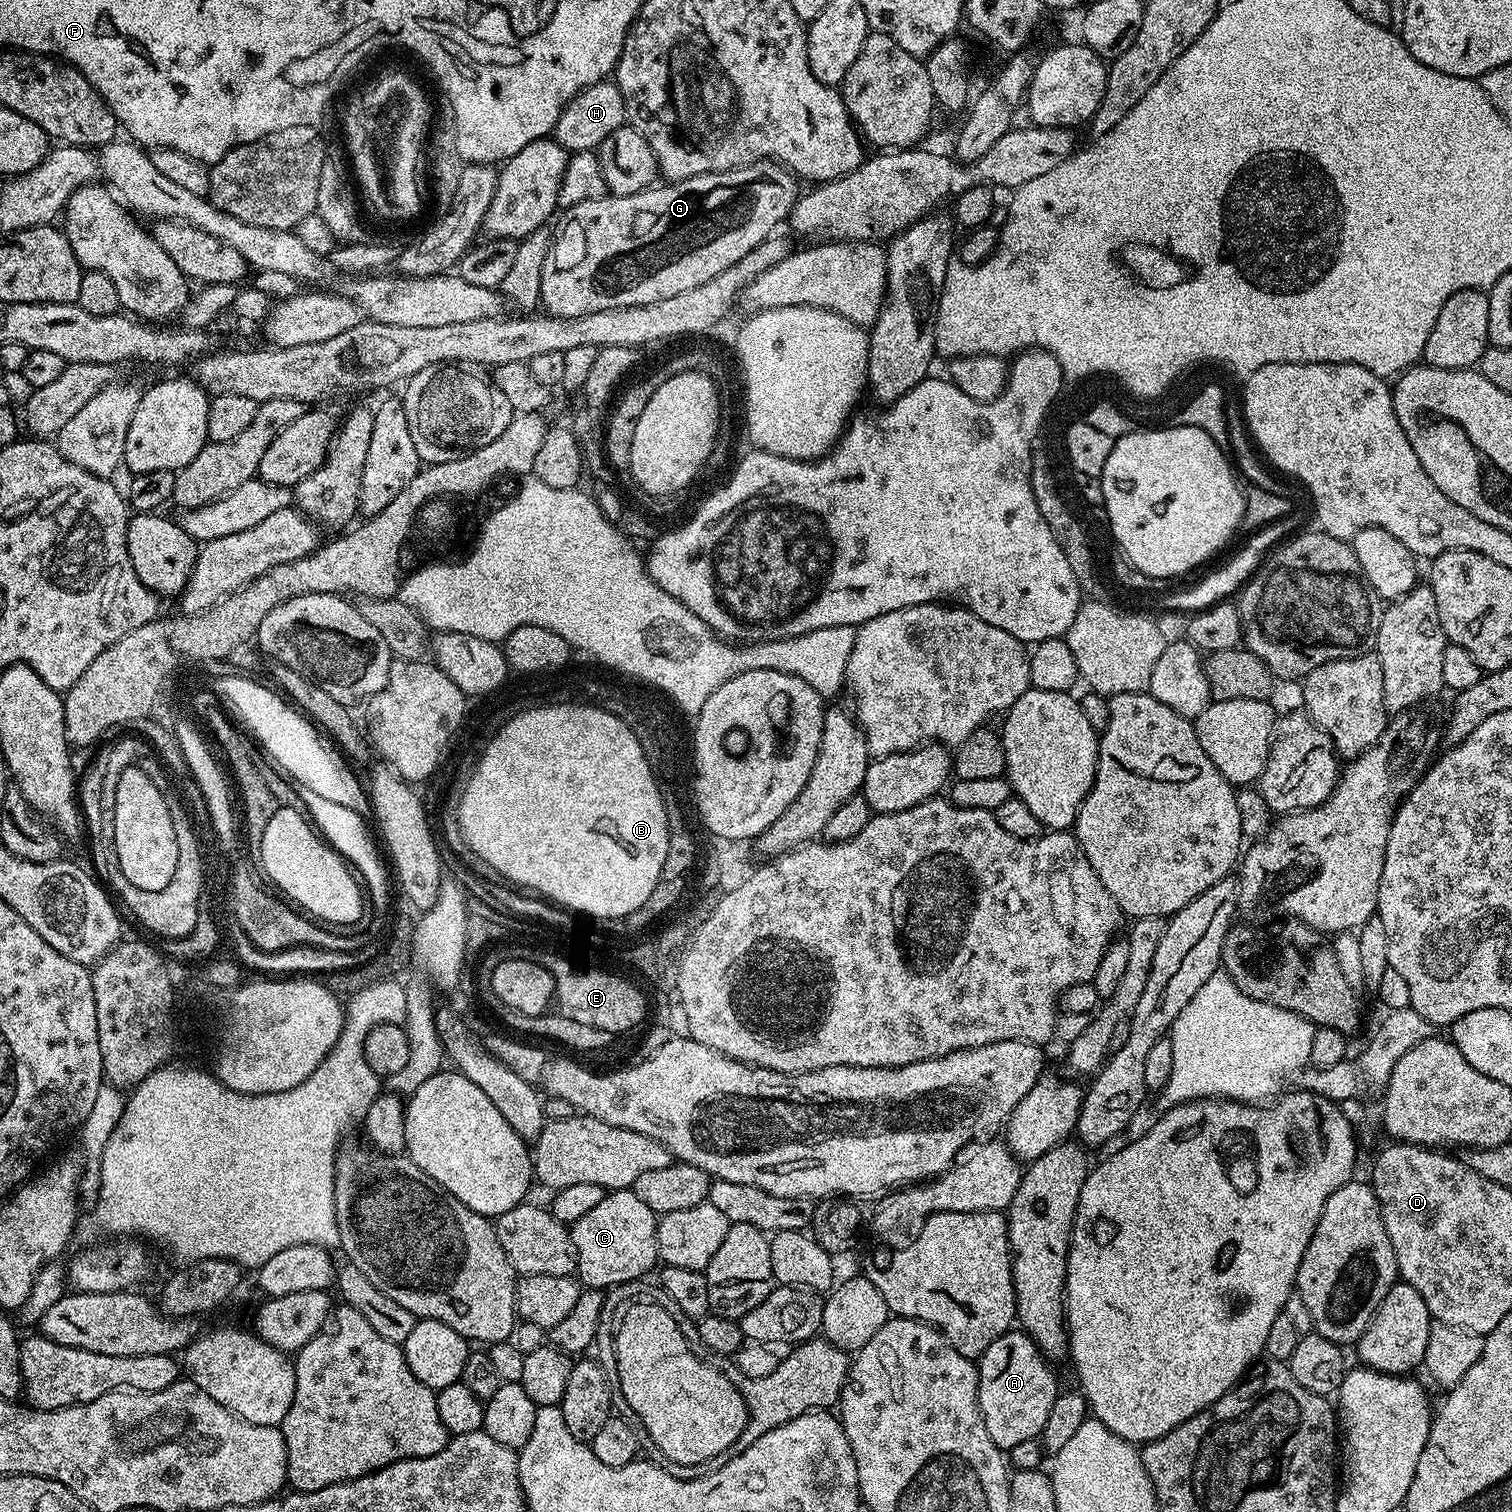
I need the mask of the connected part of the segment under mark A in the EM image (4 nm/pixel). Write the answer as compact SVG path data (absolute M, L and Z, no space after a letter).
M1023 1330L1004 1332L981 1354L978 1361L978 1406L990 1442L1002 1450L1036 1440L1058 1395L1053 1365Z

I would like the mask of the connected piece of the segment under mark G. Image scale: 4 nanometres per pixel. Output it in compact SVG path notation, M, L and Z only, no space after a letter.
M769 158L755 160L753 164L742 164L739 168L722 170L721 172L707 172L691 176L685 180L664 182L659 186L647 188L644 192L630 194L629 196L613 196L611 194L591 200L590 202L578 202L572 208L563 213L564 221L560 229L555 229L550 246L550 254L546 254L546 263L542 265L542 290L540 302L543 311L549 316L558 318L582 318L586 314L598 314L598 310L618 310L626 306L646 306L650 302L662 302L662 298L674 298L674 294L682 294L685 290L694 290L694 286L702 286L702 282L710 282L722 270L734 266L738 258L750 254L754 246L758 246L769 236L777 231L780 220L787 221L798 199L796 184L798 180L789 172L783 164Z

